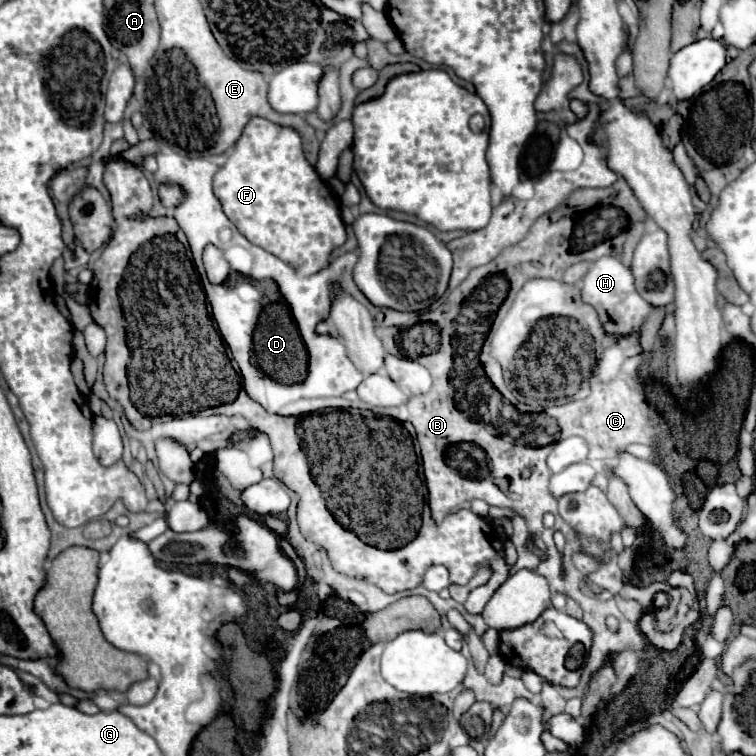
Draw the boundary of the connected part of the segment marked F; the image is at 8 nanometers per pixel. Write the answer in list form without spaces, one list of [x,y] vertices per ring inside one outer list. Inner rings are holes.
[[[253,117],[247,123],[227,163],[213,179],[213,193],[243,237],[293,265],[301,275],[321,271],[329,253],[347,239],[339,201],[305,159],[301,135],[263,117]]]

